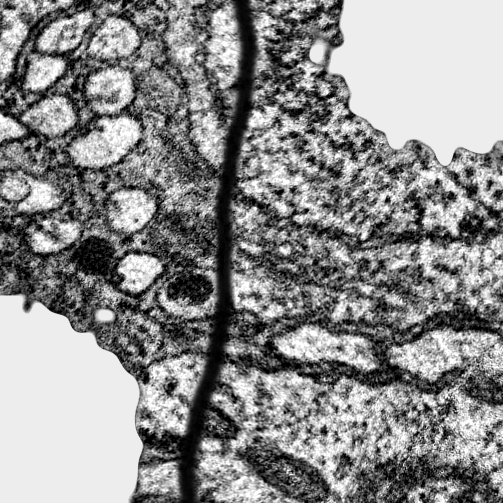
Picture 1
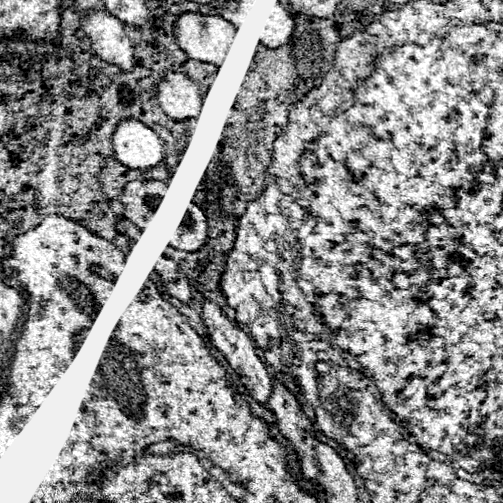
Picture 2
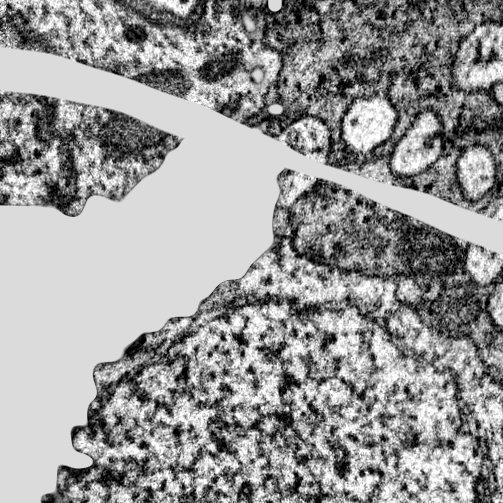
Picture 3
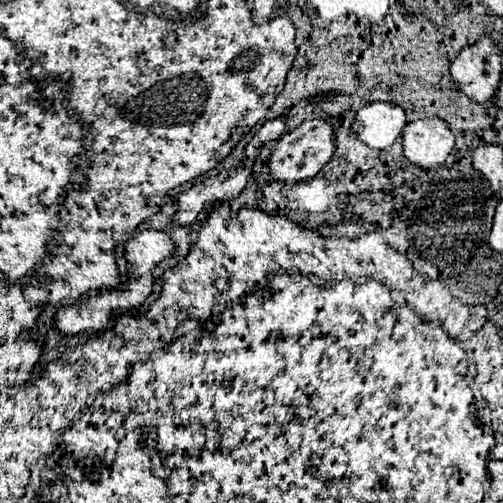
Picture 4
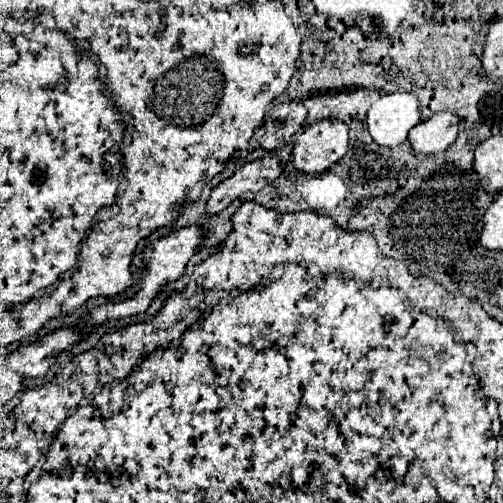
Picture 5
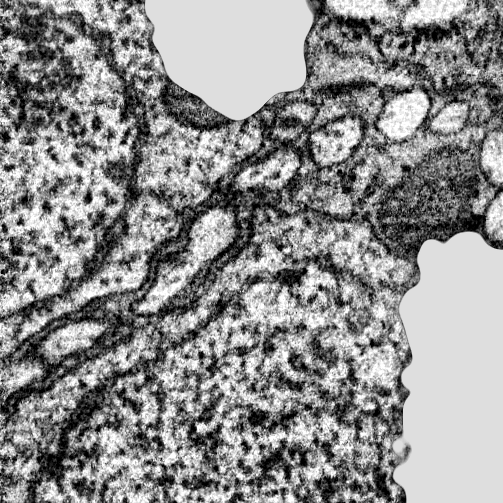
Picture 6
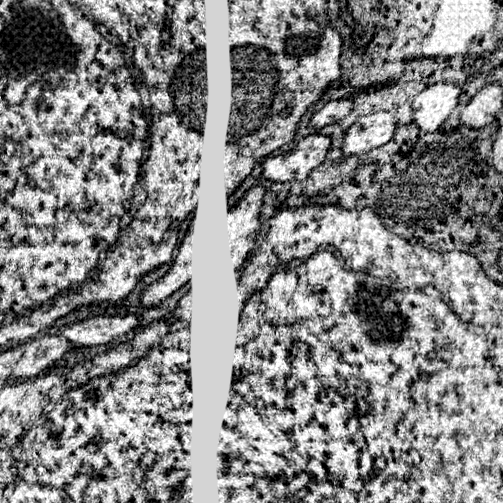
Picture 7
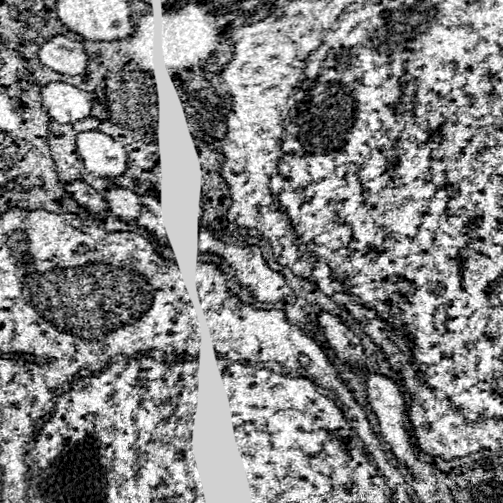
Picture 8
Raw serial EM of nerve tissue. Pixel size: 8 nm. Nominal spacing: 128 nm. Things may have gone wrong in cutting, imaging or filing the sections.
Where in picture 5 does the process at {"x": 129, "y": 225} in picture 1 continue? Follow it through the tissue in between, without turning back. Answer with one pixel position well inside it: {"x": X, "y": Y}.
{"x": 435, "y": 135}

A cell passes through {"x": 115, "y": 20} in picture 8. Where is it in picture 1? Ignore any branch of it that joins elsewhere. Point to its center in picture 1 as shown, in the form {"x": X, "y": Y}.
{"x": 106, "y": 139}

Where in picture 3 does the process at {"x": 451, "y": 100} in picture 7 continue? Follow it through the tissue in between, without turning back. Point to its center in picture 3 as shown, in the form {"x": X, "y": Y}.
{"x": 368, "y": 123}

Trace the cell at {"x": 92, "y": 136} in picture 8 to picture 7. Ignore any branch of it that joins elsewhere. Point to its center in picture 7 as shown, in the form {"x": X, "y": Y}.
{"x": 374, "y": 130}

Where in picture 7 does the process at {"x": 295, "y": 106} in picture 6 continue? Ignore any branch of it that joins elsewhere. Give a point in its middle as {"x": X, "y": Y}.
{"x": 334, "y": 110}

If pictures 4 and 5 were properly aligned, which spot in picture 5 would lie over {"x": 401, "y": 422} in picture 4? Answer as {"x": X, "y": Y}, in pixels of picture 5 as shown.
{"x": 407, "y": 426}

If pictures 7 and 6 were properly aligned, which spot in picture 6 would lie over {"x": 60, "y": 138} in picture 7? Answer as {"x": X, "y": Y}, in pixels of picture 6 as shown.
{"x": 71, "y": 145}

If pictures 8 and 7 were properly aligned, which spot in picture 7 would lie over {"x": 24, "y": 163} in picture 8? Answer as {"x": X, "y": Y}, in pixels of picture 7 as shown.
{"x": 399, "y": 52}

